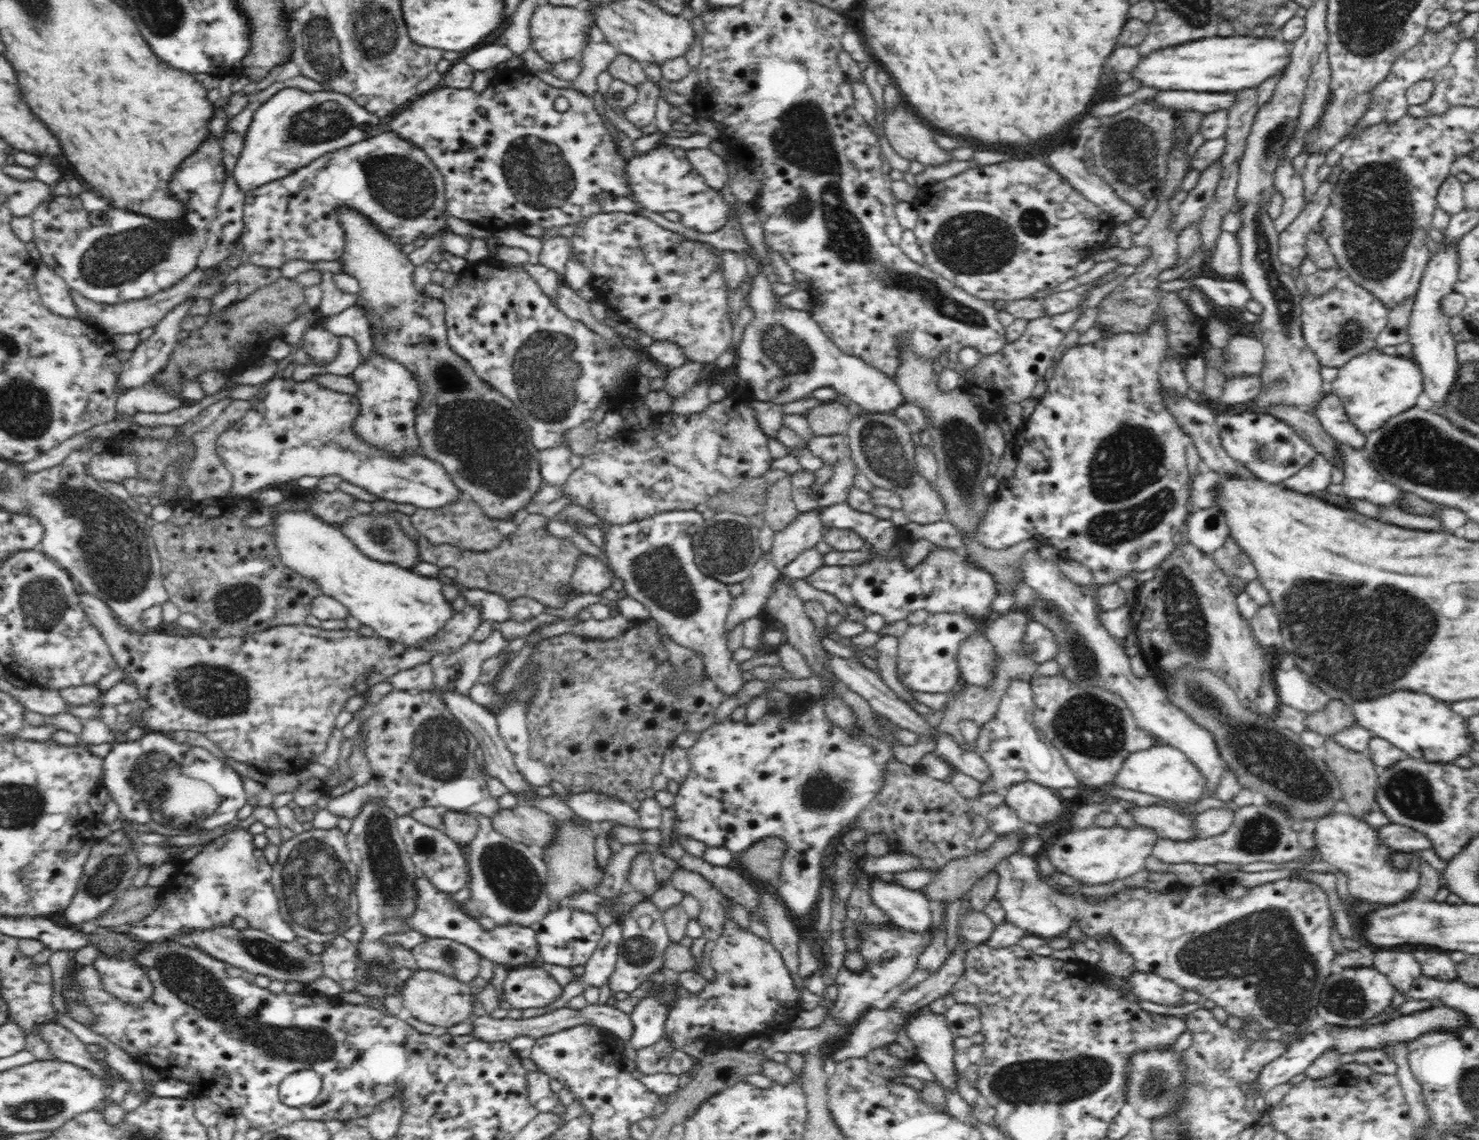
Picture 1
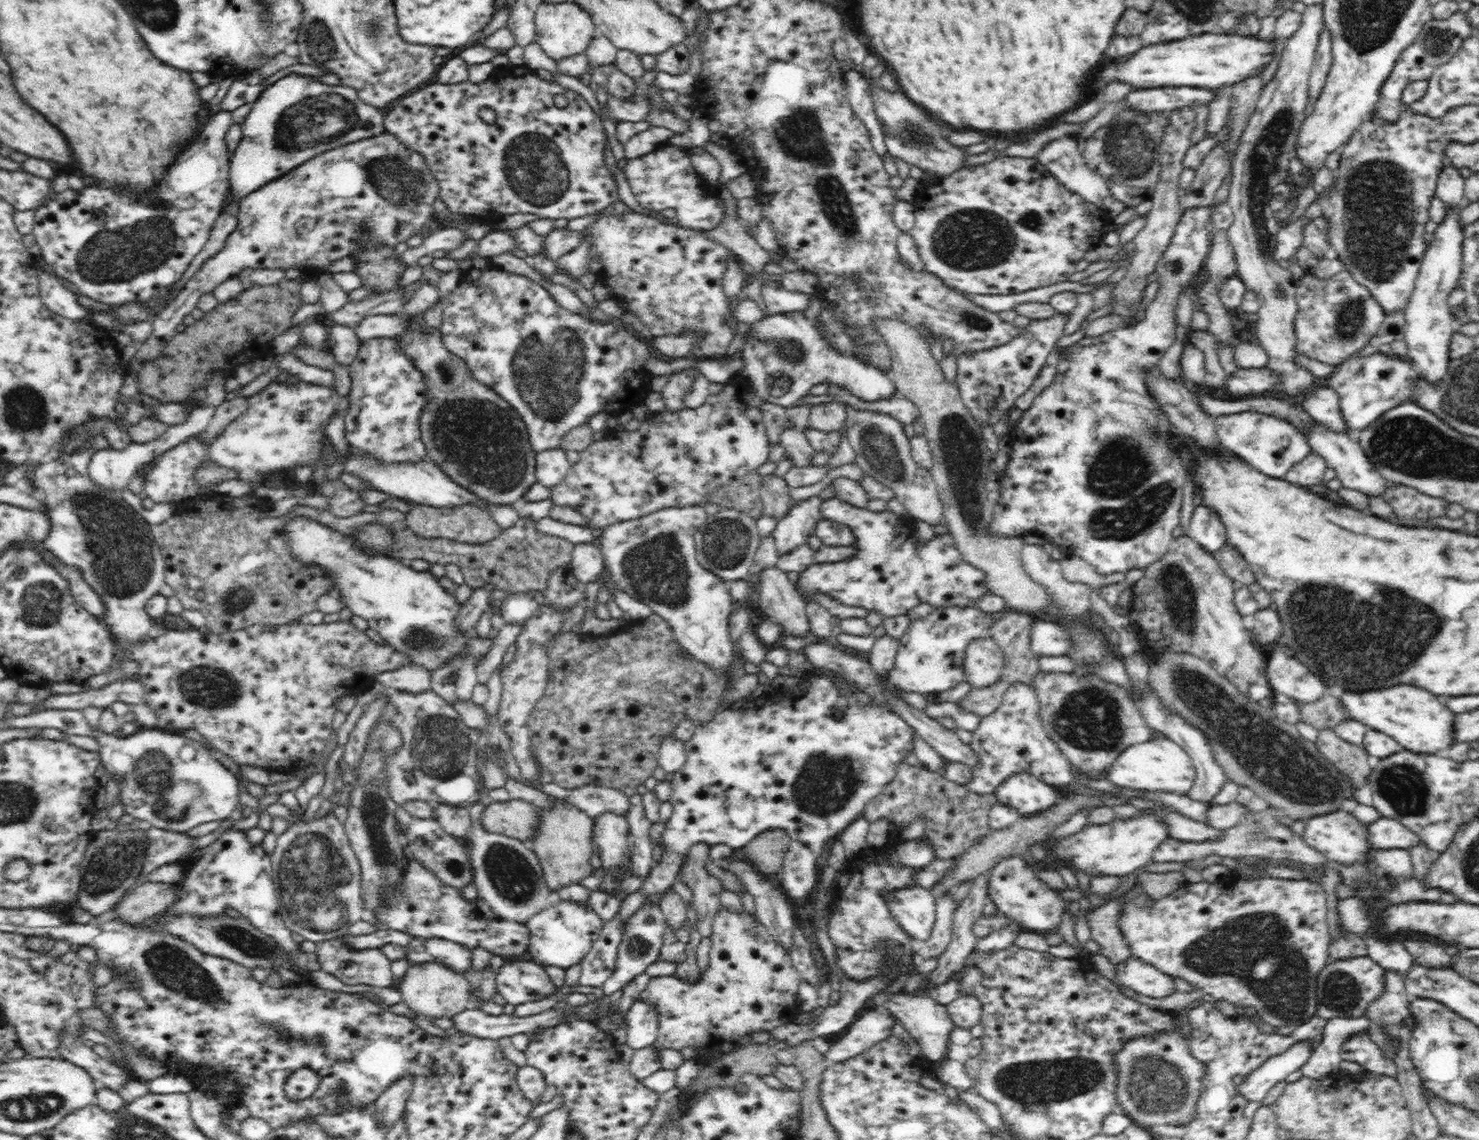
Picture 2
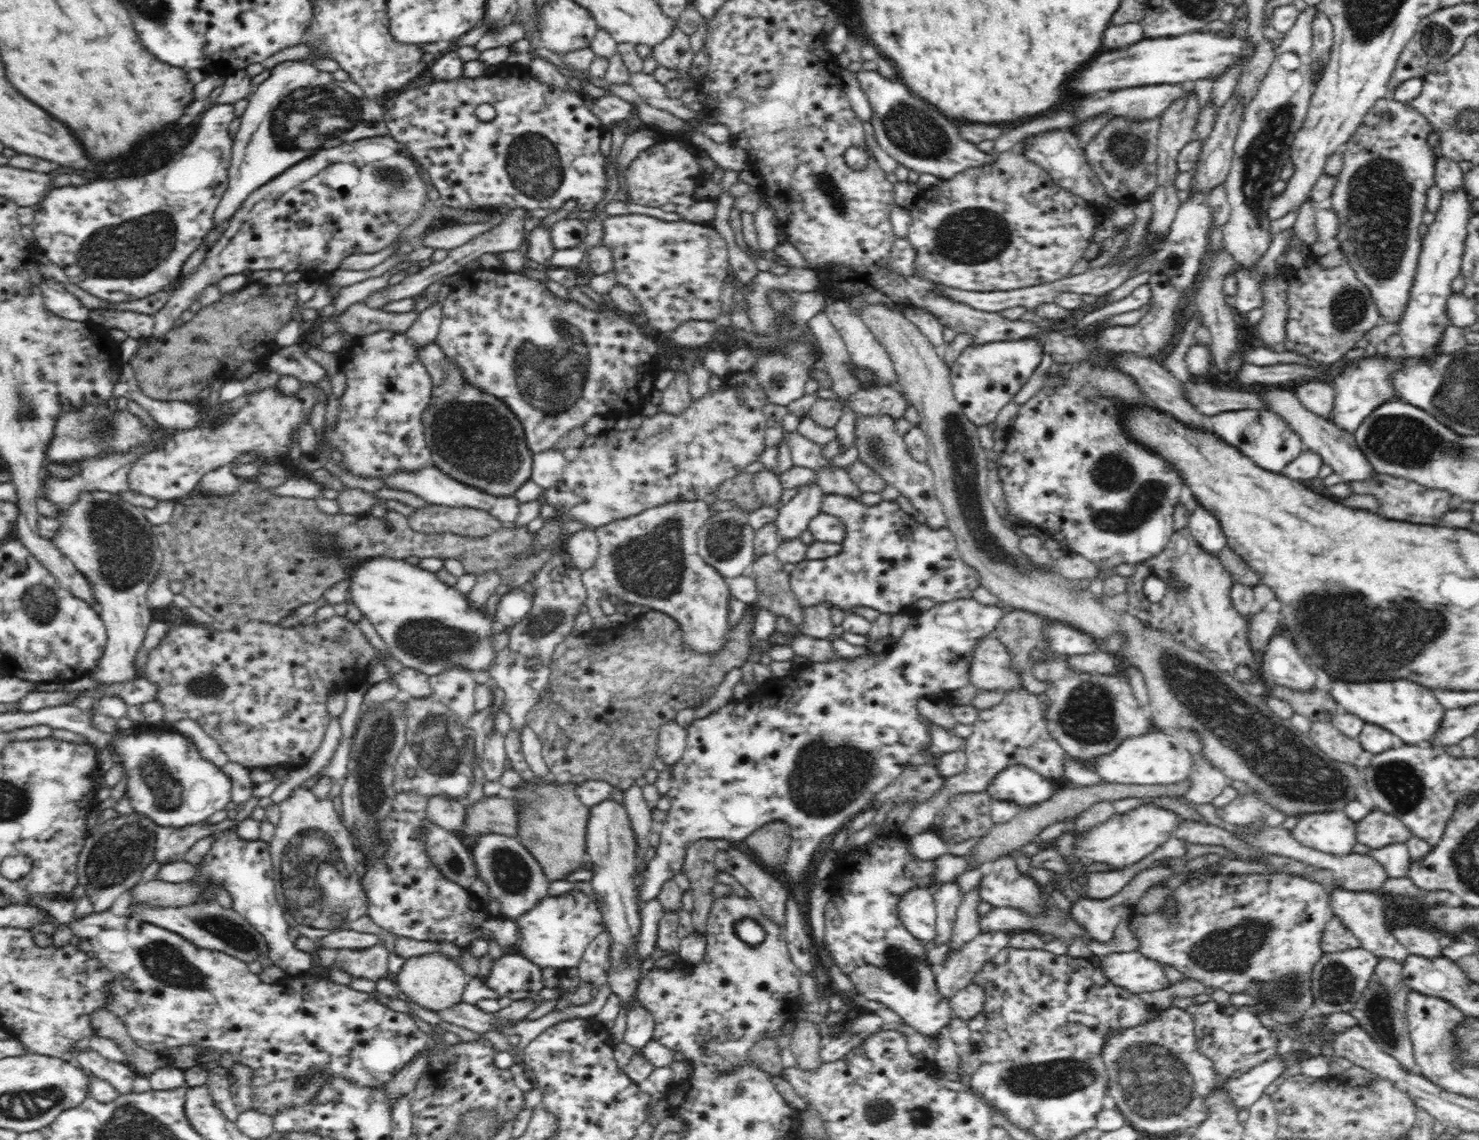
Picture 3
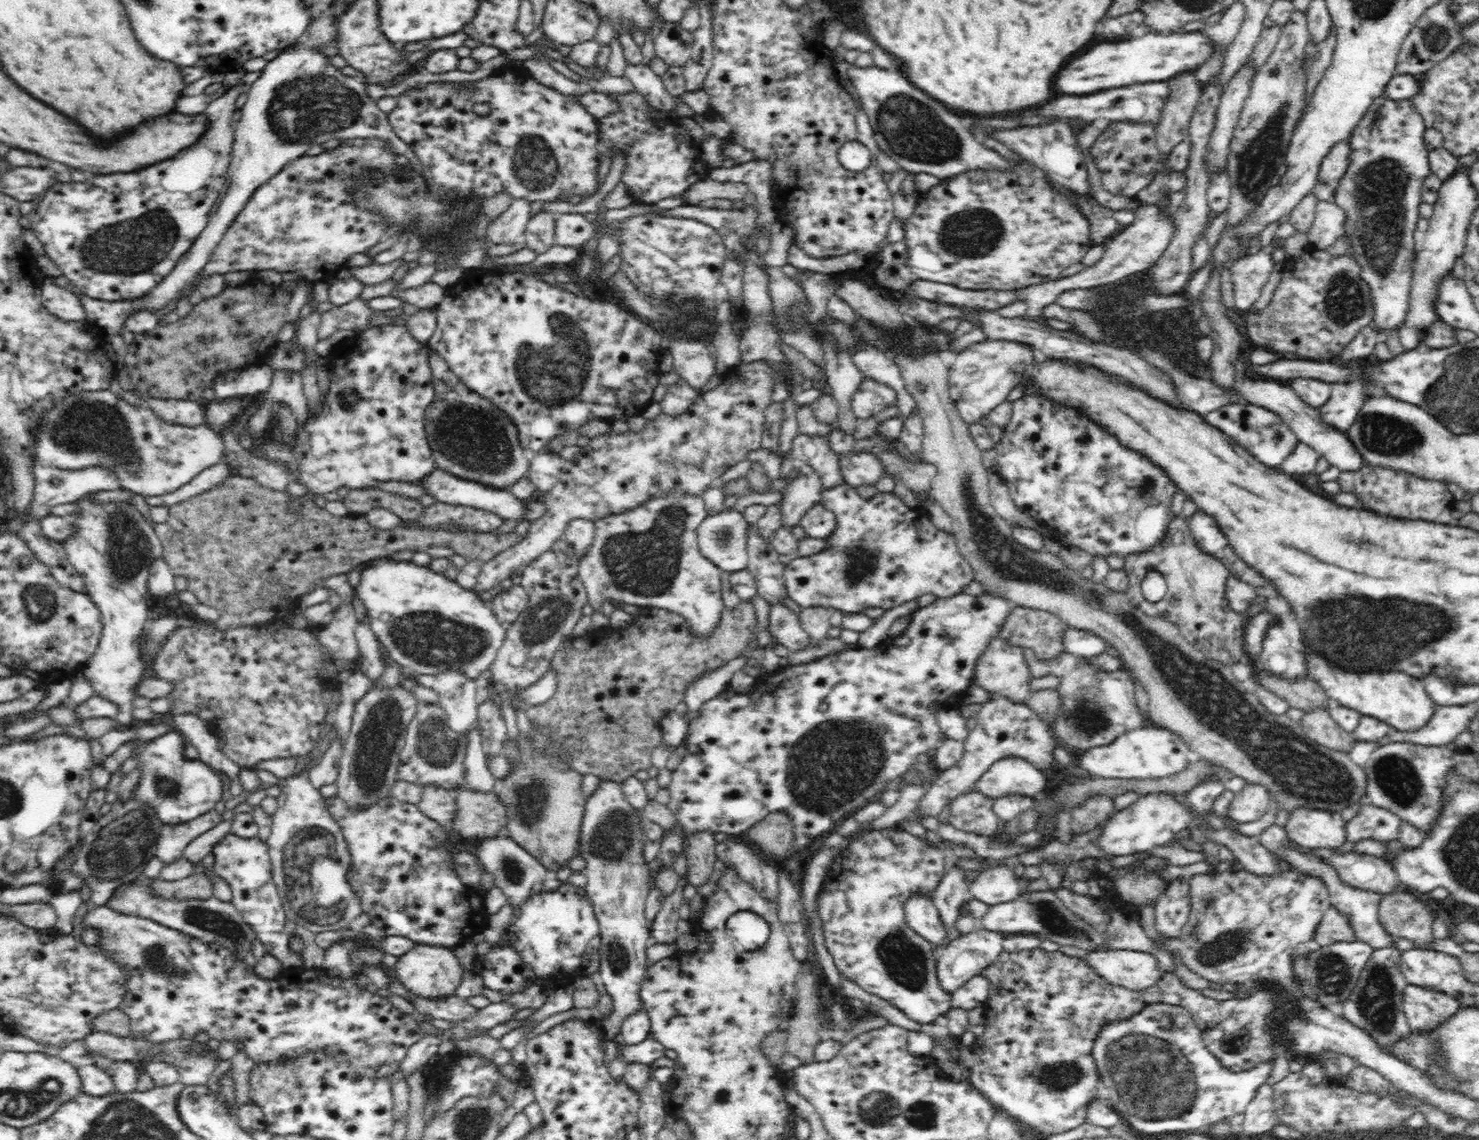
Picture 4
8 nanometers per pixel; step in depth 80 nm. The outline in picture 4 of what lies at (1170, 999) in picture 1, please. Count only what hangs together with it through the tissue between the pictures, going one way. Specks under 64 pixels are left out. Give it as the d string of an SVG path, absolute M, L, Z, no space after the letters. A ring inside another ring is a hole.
M1134 950L1091 951L1083 958L1109 983L1139 991L1156 986L1162 970L1149 953Z

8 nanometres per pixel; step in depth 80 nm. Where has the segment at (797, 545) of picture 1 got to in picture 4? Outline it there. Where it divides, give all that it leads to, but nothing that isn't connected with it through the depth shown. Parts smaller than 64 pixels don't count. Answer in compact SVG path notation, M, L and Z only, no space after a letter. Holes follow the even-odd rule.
M798 464L799 476L784 489L781 505L781 526L791 530L799 526L802 516L821 502L823 491L818 473L812 467Z

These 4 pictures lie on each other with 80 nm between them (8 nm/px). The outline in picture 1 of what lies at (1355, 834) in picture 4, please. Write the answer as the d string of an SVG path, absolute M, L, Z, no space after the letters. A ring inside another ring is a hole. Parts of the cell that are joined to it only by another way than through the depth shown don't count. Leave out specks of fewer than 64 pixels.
M1391 822L1389 825L1384 825L1376 829L1380 843L1402 852L1415 852L1417 850L1430 850L1432 843L1421 832Z

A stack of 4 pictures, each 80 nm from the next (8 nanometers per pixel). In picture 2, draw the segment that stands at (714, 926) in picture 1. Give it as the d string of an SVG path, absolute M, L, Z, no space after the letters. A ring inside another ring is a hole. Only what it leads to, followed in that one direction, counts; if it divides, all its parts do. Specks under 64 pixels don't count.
M698 842L687 851L679 870L678 881L692 890L693 907L696 909L697 930L704 937L712 937L714 918L723 908L720 902L722 883L705 869L709 861L710 844Z

